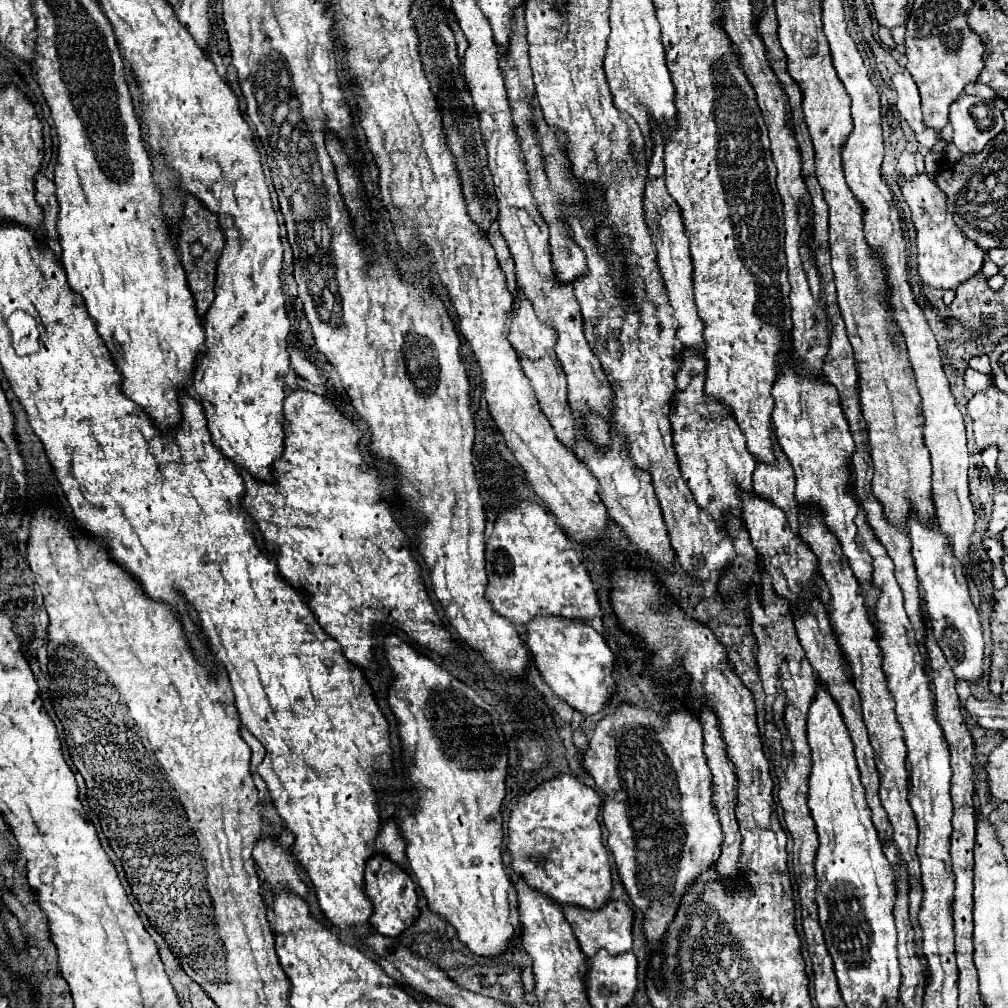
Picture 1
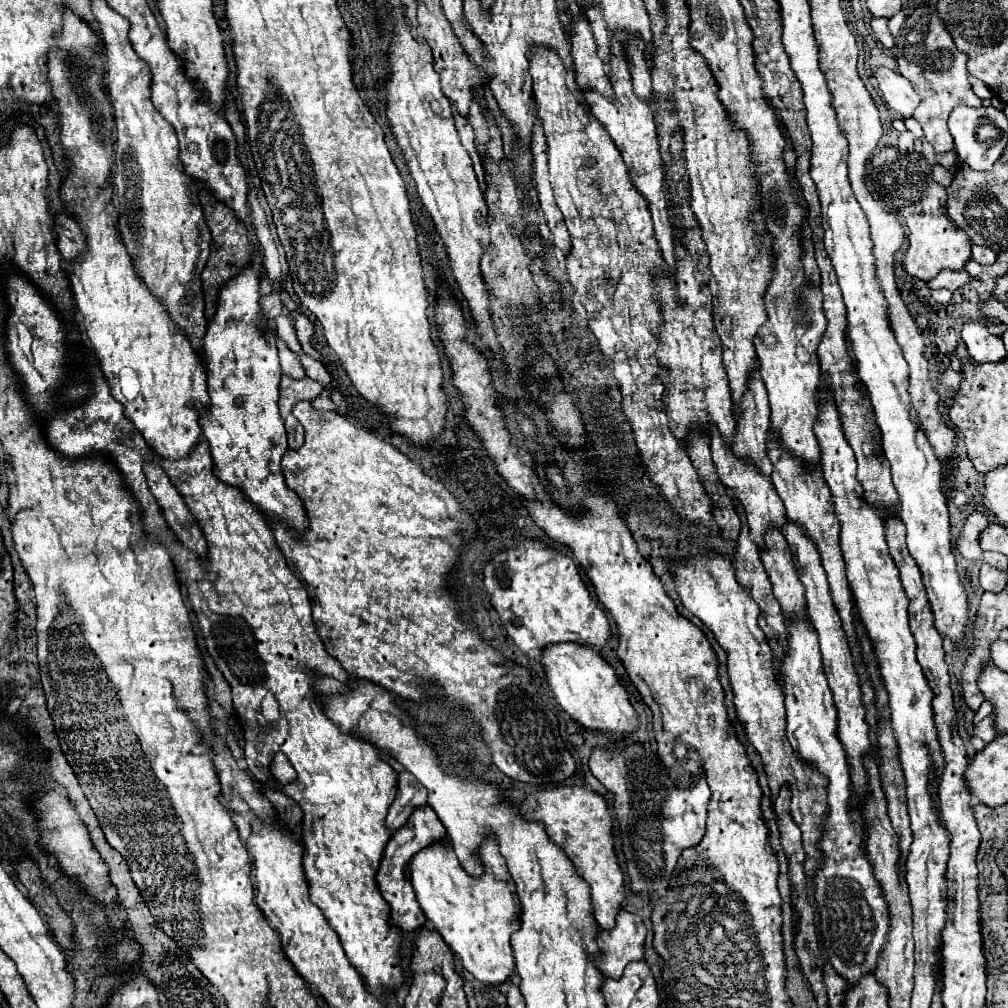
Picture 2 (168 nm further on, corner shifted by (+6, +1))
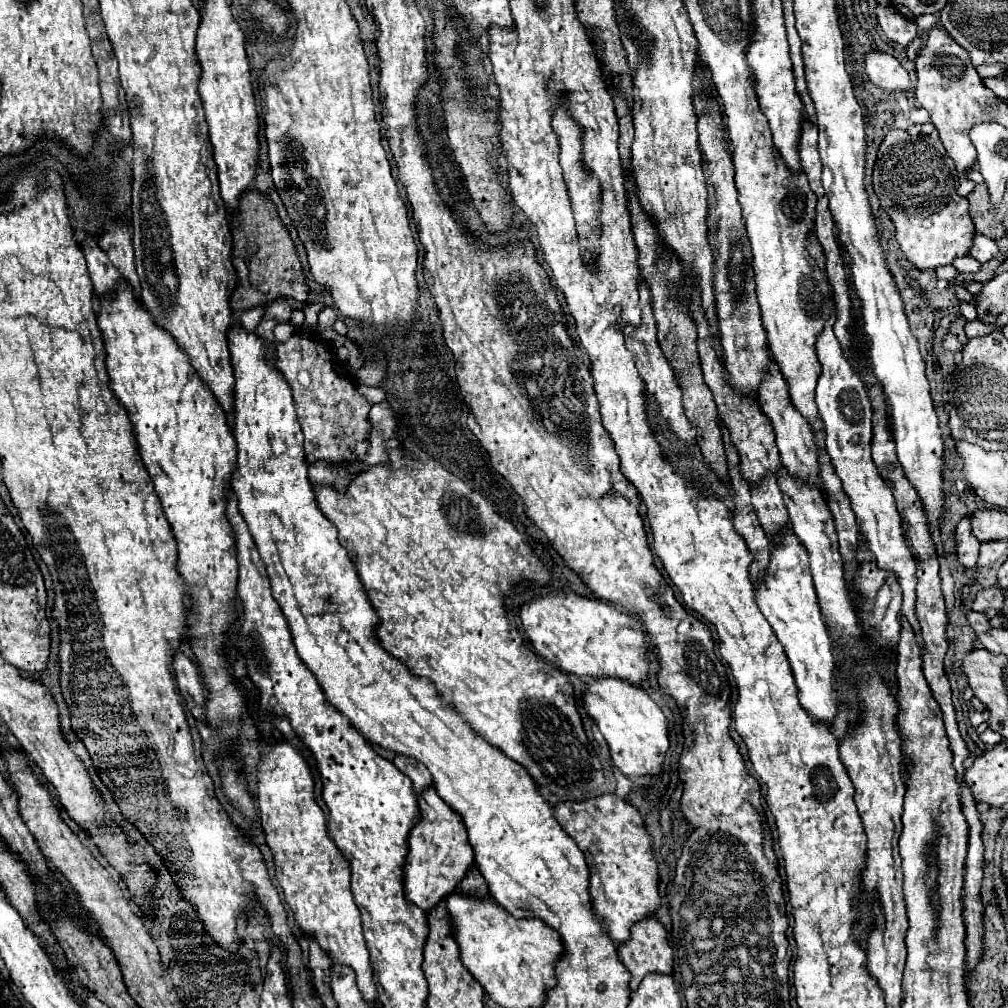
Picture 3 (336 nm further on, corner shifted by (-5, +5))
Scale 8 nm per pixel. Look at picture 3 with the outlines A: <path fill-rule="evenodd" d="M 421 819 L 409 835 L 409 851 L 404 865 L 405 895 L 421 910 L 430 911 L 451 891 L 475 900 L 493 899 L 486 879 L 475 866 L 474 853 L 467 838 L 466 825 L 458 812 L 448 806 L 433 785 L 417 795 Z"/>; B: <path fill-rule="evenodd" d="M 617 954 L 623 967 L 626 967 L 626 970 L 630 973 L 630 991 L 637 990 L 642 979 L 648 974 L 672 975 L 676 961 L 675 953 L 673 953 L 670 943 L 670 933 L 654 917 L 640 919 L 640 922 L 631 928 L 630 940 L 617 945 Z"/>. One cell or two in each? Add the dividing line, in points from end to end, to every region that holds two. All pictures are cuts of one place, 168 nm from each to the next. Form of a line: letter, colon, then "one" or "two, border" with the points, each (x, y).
A: two, border (474, 865), (463, 874), (453, 887), (454, 890)
B: one

